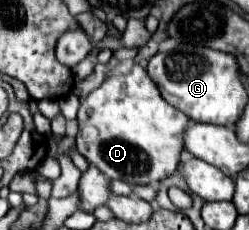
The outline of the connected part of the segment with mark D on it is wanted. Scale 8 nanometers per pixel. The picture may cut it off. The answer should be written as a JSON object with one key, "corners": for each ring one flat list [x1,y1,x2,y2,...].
{"corners":[[135,63,127,75,111,75,83,97,77,121,77,151,91,165,109,179,121,179,129,185,149,185,175,173,189,117,161,99,147,71]]}

